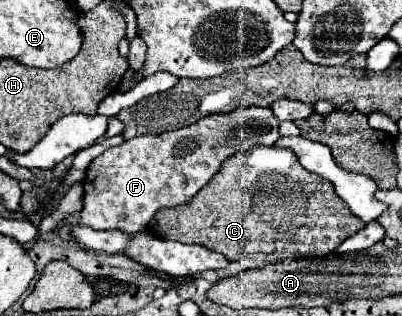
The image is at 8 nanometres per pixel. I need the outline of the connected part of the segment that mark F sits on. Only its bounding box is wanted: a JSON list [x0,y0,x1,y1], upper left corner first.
[78,107,280,233]

